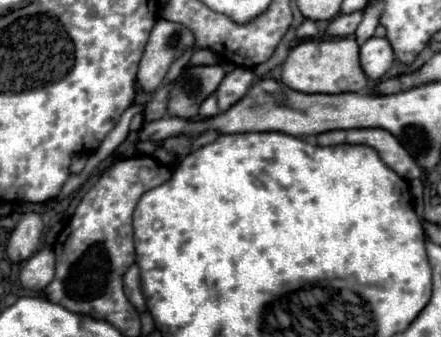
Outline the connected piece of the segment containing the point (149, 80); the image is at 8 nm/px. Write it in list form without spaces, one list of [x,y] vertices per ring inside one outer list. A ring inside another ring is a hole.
[[[159,20],[151,30],[145,54],[139,64],[139,84],[153,92],[161,86],[169,66],[189,48],[195,46],[195,34],[179,22]]]

